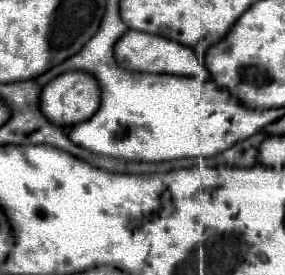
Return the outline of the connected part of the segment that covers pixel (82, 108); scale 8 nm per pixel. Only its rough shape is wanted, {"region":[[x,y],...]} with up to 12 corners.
{"region":[[60,74],[42,88],[40,110],[70,128],[98,110],[98,82]]}

